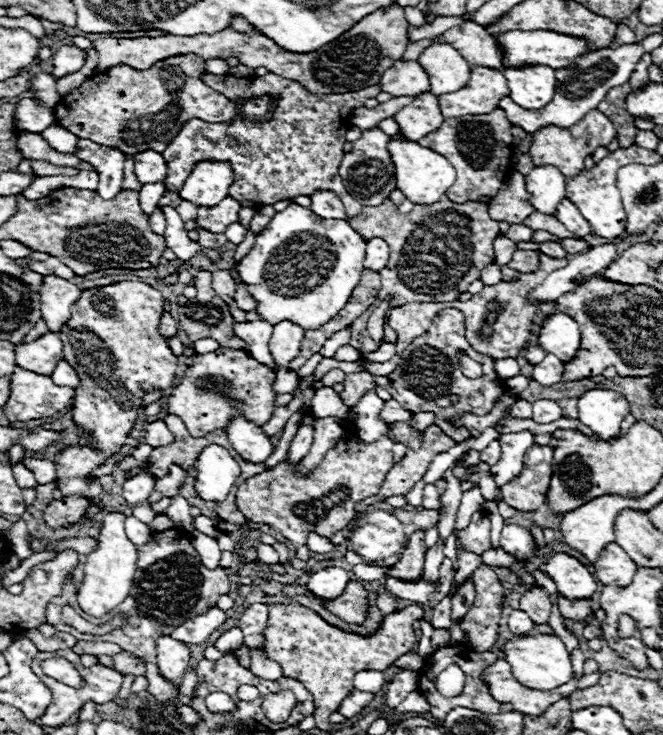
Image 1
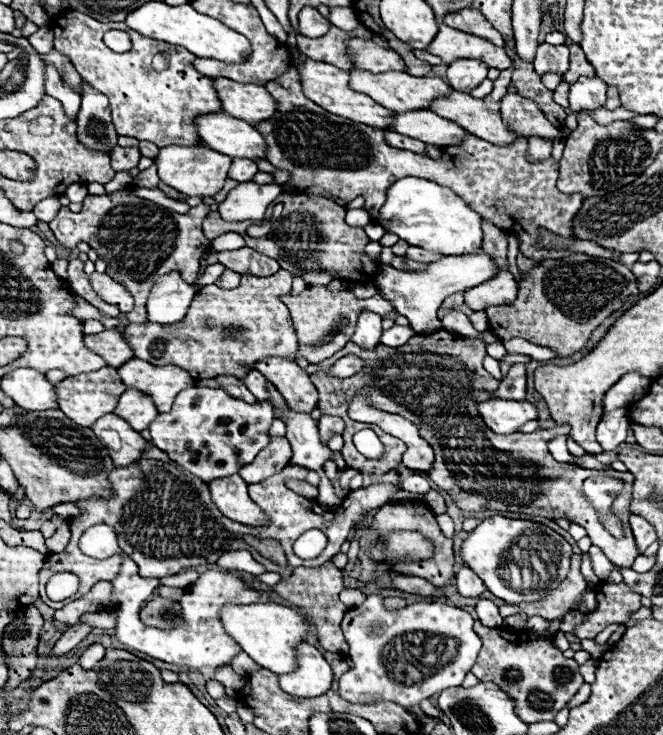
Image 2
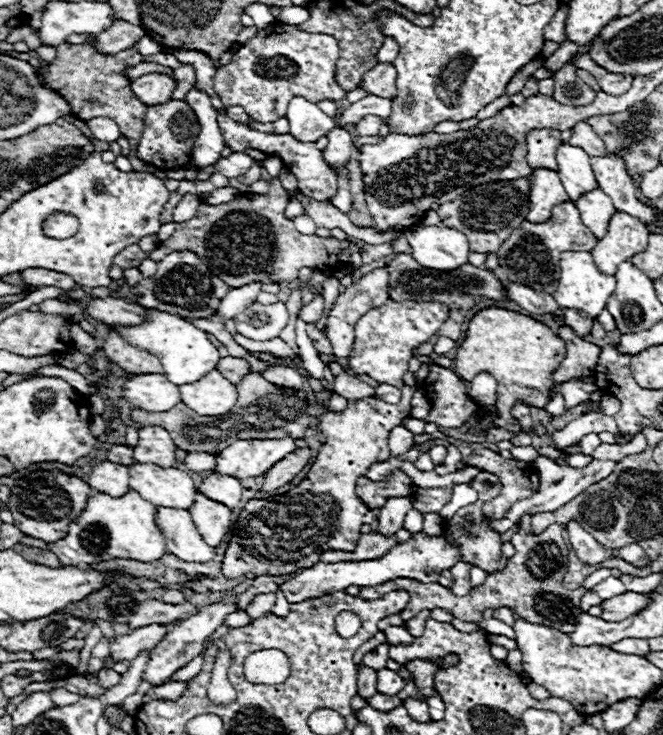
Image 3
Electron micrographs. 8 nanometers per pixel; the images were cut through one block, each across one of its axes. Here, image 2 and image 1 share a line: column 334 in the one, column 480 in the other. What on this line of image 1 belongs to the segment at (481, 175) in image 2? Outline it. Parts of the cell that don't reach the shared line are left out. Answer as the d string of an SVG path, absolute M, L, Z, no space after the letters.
M500 108L484 116L460 116L460 118L446 118L442 128L430 132L428 136L420 138L418 144L424 148L432 148L440 152L450 164L456 168L458 180L452 188L448 188L446 196L458 204L464 202L490 202L494 192L498 192L500 184L508 178L512 168L512 124L504 116Z

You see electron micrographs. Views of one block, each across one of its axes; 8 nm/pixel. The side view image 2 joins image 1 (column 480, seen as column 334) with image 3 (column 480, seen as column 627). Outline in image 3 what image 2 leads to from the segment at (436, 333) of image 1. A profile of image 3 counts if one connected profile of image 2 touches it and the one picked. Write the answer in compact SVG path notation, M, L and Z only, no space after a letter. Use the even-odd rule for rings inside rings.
M482 472L480 474L480 483L477 484L478 499L476 502L462 507L458 511L458 516L464 517L471 514L474 518L474 528L476 528L476 538L470 540L466 534L460 532L460 528L446 528L446 534L450 534L454 538L454 542L458 544L460 548L460 554L462 554L462 562L468 562L468 564L474 564L486 572L494 572L498 568L502 568L506 564L506 558L502 558L502 552L500 552L500 546L502 546L502 540L500 540L500 534L488 524L488 520L482 513L482 504L490 501L498 496L496 489L496 480L494 474L488 474L488 472ZM484 482L492 482L492 490L487 490L484 487Z

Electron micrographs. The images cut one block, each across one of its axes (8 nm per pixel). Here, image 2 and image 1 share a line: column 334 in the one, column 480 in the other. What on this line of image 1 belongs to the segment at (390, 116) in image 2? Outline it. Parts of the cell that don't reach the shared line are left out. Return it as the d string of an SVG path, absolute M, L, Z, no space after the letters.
M480 66L472 68L470 84L466 88L438 96L438 102L444 118L458 118L488 114L498 108L498 102L504 96L510 96L504 74L500 70Z

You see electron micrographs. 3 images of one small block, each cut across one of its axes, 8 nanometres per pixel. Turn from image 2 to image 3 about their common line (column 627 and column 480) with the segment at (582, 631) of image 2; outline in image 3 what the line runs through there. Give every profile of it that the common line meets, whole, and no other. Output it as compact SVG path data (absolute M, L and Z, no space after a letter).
M524 514L518 520L518 528L510 540L514 544L516 554L506 562L506 566L500 572L488 574L482 586L476 586L470 590L470 594L466 596L454 596L446 586L442 584L422 584L418 580L390 580L372 588L360 588L360 598L364 600L376 600L382 594L388 594L396 588L404 588L412 600L408 604L408 608L404 608L402 612L402 620L408 622L412 620L420 610L434 610L434 608L442 608L448 614L452 614L454 618L462 620L462 622L480 622L482 614L486 608L514 608L516 614L532 624L542 624L542 626L550 626L556 628L560 632L574 632L576 626L576 618L580 614L580 598L586 594L586 588L578 588L578 590L568 590L564 588L562 580L566 574L566 566L568 566L568 548L562 536L536 536L530 532L530 516Z

